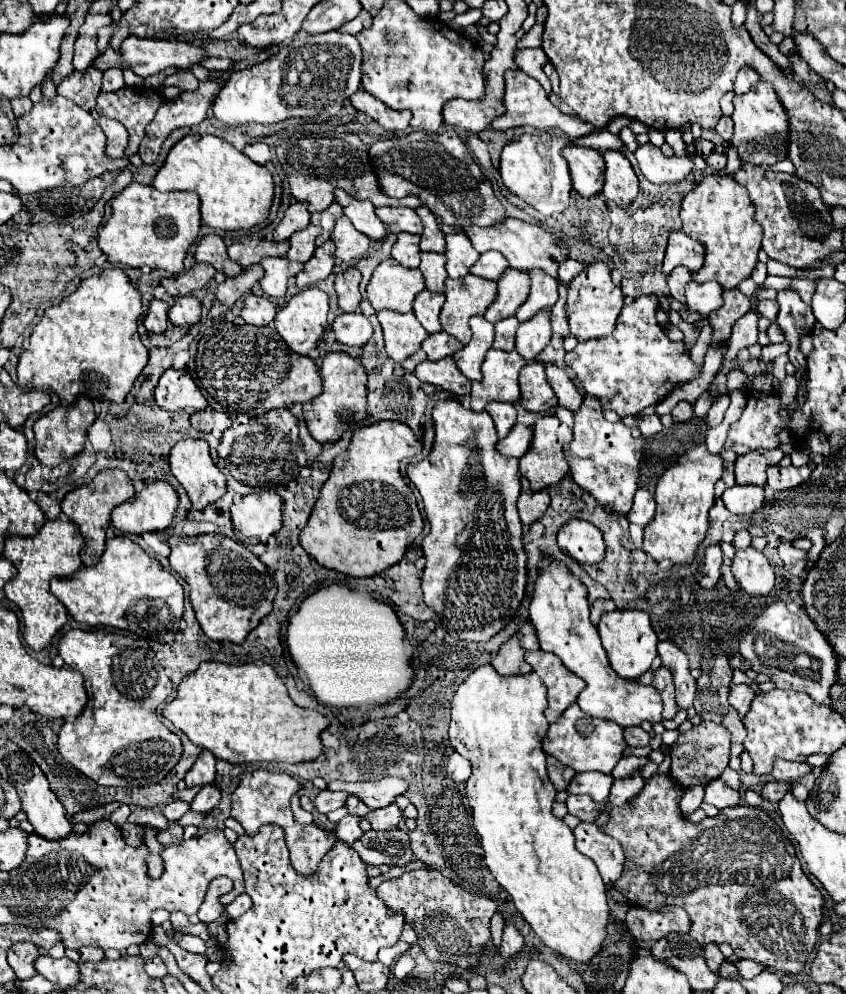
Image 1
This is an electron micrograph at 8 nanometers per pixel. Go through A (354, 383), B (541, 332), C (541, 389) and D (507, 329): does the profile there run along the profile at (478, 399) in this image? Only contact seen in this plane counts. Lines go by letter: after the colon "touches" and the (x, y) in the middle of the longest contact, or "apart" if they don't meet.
A: apart
B: touches (520, 355)
C: touches (519, 381)
D: touches (502, 349)

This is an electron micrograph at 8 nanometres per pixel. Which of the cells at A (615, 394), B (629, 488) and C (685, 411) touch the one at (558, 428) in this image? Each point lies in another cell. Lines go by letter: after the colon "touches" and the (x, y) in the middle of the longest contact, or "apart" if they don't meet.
A: apart
B: touches (565, 453)
C: apart

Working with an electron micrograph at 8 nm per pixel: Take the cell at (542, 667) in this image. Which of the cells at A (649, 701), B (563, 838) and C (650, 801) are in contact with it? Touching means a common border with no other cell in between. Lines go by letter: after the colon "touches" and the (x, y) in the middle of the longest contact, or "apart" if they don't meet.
A: touches (568, 669)
B: touches (546, 694)
C: apart

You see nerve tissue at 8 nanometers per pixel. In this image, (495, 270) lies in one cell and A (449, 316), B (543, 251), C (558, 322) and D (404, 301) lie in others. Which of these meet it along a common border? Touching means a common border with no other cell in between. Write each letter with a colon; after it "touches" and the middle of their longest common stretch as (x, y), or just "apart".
A: touches (482, 277)
B: touches (500, 253)
C: apart
D: apart

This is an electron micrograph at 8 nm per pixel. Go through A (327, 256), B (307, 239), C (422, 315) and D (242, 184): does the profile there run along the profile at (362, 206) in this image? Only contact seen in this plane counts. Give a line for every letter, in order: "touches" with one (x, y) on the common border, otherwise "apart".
A: apart
B: apart
C: apart
D: apart

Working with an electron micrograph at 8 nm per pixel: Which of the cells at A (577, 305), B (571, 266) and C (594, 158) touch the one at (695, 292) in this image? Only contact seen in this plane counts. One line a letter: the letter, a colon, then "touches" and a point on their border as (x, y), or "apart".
A: apart
B: apart
C: apart

